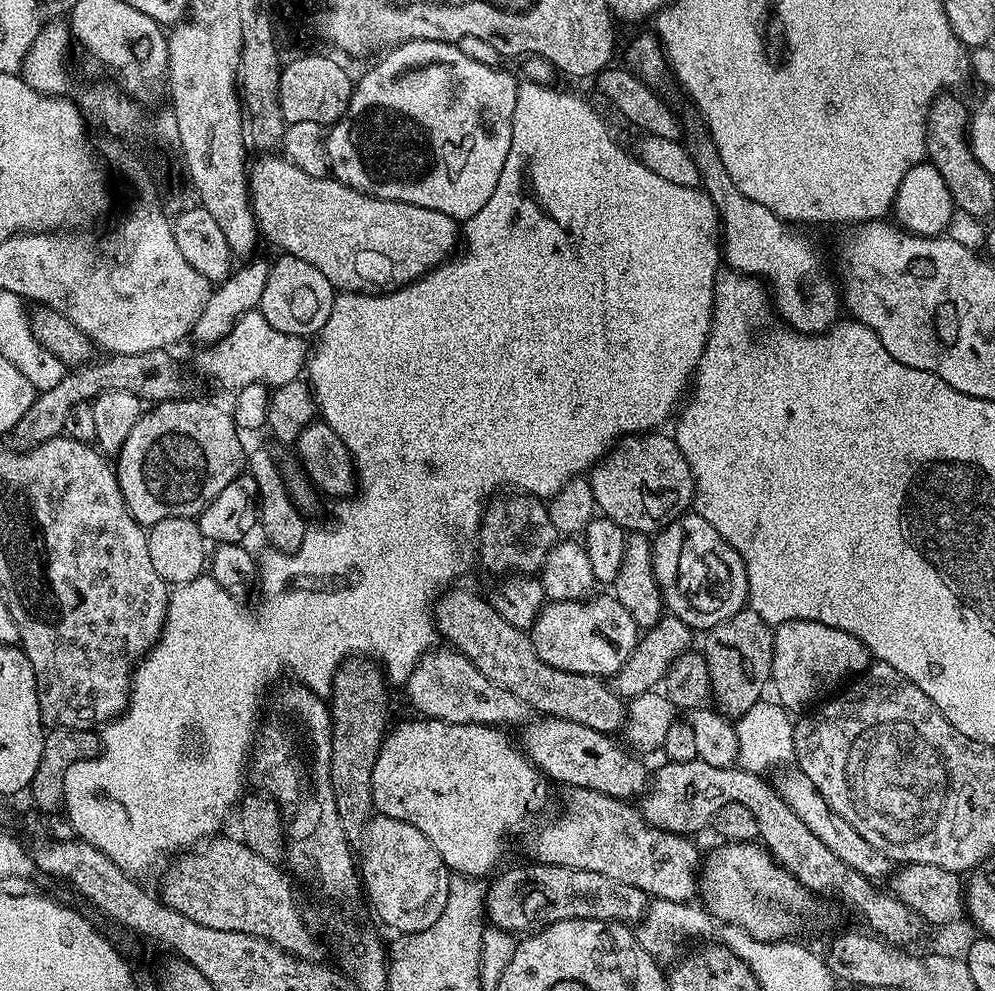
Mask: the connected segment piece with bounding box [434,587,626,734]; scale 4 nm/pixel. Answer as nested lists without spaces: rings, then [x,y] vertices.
[[[453,587],[439,597],[434,608],[436,630],[449,645],[470,661],[490,682],[522,698],[526,706],[541,717],[553,716],[566,722],[579,722],[590,730],[616,734],[624,727],[626,704],[601,677],[570,674],[546,666],[532,645],[531,635],[518,626],[510,626],[487,599],[464,588]]]

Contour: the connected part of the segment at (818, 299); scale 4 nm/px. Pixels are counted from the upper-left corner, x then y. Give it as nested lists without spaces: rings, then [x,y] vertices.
[[[695,123],[689,128],[687,125],[686,147],[700,171],[703,191],[712,199],[712,207],[720,216],[723,263],[733,272],[763,281],[770,289],[770,300],[779,319],[781,316],[787,327],[805,334],[827,332],[841,319],[842,292],[819,246],[804,233],[807,231],[786,226],[762,202],[754,202],[741,194],[730,174],[726,174],[726,166],[722,166],[722,158],[707,128],[703,123]]]

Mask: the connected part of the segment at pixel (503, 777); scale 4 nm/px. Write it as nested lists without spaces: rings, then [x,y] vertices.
[[[415,719],[398,725],[396,729],[393,727],[385,735],[384,743],[380,745],[380,752],[376,756],[374,774],[372,775],[373,809],[381,816],[398,818],[402,822],[422,830],[422,834],[426,834],[426,838],[430,842],[430,846],[434,846],[434,850],[438,850],[438,854],[442,858],[442,862],[448,867],[449,873],[473,878],[487,877],[487,872],[499,862],[500,855],[504,852],[504,839],[507,838],[508,832],[518,831],[520,823],[527,818],[528,812],[543,810],[544,803],[548,800],[549,781],[542,778],[540,769],[532,764],[523,747],[519,743],[514,744],[511,738],[504,733],[507,731],[501,730],[499,727],[491,724],[451,724],[445,720]]]

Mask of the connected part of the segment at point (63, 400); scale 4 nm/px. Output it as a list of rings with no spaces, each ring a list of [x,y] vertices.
[[[167,348],[146,350],[146,354],[115,354],[105,364],[89,363],[68,370],[58,386],[39,393],[30,410],[22,414],[14,429],[15,443],[21,449],[33,448],[50,438],[61,435],[66,426],[66,418],[74,406],[91,402],[110,388],[126,390],[142,402],[159,402],[162,400],[182,400],[193,395],[197,377],[188,376],[184,368],[172,357]]]

